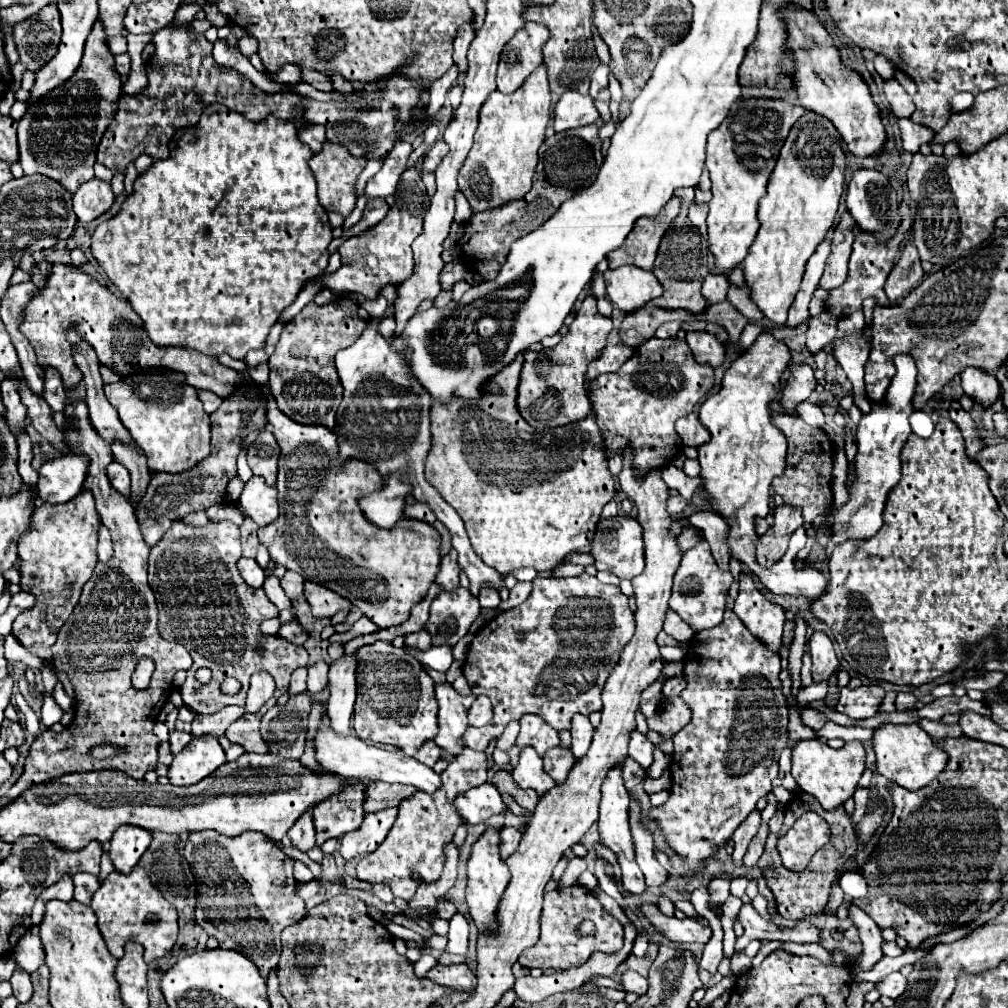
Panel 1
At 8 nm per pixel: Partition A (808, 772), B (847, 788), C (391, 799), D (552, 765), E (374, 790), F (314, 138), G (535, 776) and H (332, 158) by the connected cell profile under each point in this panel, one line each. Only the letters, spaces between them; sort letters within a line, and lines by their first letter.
A B
C E
D
F
G
H

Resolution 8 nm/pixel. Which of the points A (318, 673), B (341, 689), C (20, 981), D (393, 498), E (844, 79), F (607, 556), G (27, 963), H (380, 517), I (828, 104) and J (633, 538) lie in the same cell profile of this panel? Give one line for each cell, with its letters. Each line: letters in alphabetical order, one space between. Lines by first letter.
A
B
C
D H
E I
F J
G

